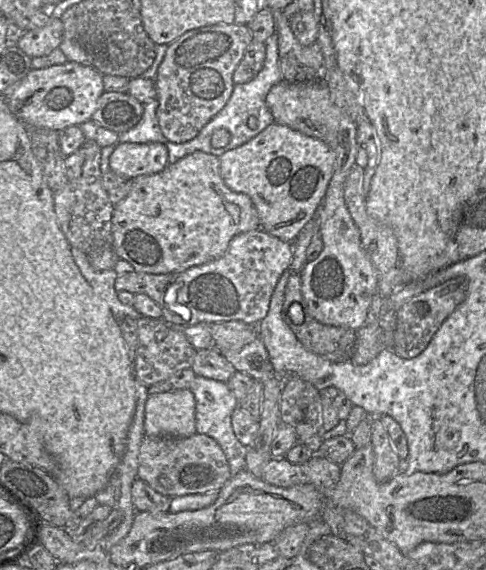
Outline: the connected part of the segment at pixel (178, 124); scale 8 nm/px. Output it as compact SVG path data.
M217 24L189 30L168 44L157 69L157 116L163 135L173 143L195 138L229 101L233 73L253 41L247 25Z

